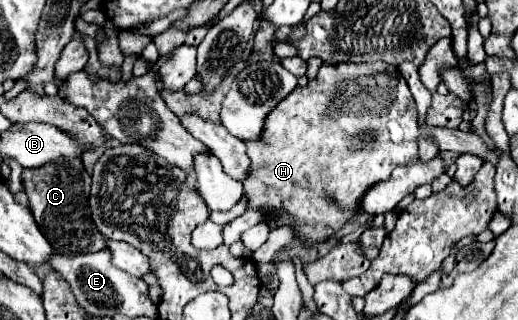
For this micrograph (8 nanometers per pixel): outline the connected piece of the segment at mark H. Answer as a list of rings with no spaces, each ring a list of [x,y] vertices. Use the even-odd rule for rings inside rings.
[[[323,63],[317,79],[305,89],[297,85],[269,113],[261,141],[247,143],[251,177],[245,181],[245,195],[249,197],[249,207],[285,209],[295,217],[293,225],[297,235],[309,241],[325,241],[357,211],[357,201],[365,189],[387,179],[397,165],[409,165],[419,159],[417,137],[415,101],[407,81],[395,67],[385,69],[385,63]],[[323,193],[335,197],[337,207],[327,205]]]

